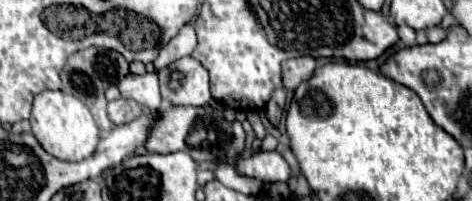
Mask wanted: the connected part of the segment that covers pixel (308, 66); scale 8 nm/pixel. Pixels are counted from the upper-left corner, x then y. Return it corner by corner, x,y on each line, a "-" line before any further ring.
296,57
282,63
282,87
290,93
302,81
310,79
316,69
316,59
312,57

